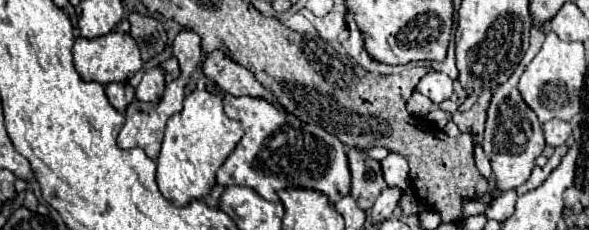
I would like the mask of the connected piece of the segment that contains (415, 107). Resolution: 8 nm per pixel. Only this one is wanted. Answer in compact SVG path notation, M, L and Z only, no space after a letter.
M413 91L411 99L407 101L407 110L411 111L413 115L423 115L423 117L427 117L431 109L433 109L431 99L425 97L425 95L421 95L419 91Z

